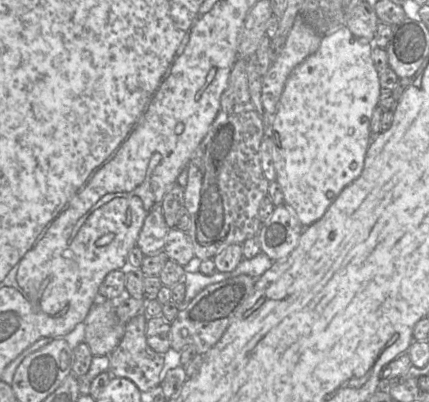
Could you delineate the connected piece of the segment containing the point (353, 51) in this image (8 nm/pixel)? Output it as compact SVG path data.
M343 26L328 35L323 35L318 50L297 65L286 81L272 124L272 139L275 145L274 165L277 175L276 181L281 186L281 190L284 194L284 204L295 213L305 228L320 220L339 194L363 172L367 151L371 144L371 118L375 108L379 104L379 97L382 90L379 81L379 73L372 59L373 47L372 42L357 38L347 26Z

